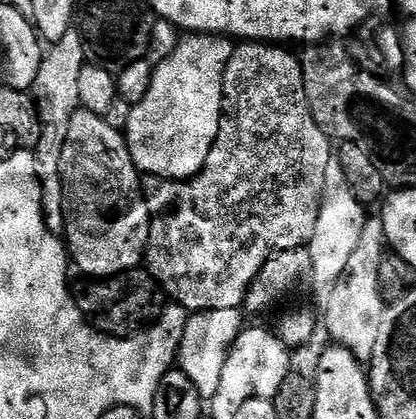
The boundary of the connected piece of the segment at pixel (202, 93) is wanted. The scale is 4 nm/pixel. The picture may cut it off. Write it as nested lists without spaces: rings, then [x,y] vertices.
[[[185,36],[167,60],[153,66],[151,88],[143,100],[132,103],[131,120],[123,131],[129,155],[142,175],[188,180],[204,170],[221,127],[223,76],[233,48],[234,43],[224,36]]]

